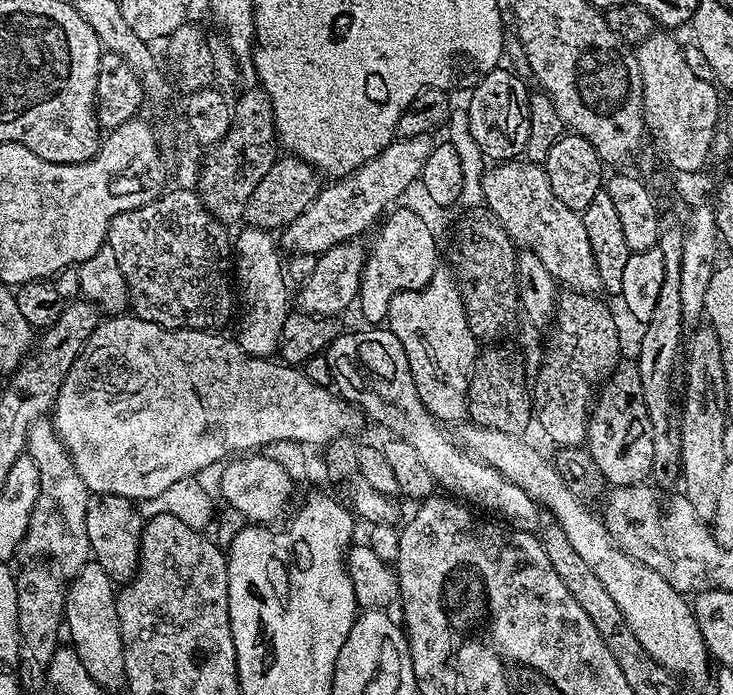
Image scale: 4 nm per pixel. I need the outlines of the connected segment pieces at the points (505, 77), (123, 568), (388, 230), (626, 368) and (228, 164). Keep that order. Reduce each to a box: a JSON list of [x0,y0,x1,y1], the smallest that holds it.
[[468,66,530,162],[86,493,143,584],[358,207,438,326],[585,362,654,487],[199,86,278,226]]

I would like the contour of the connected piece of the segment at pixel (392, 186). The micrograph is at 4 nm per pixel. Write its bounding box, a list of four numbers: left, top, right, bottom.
[283,136,433,254]

